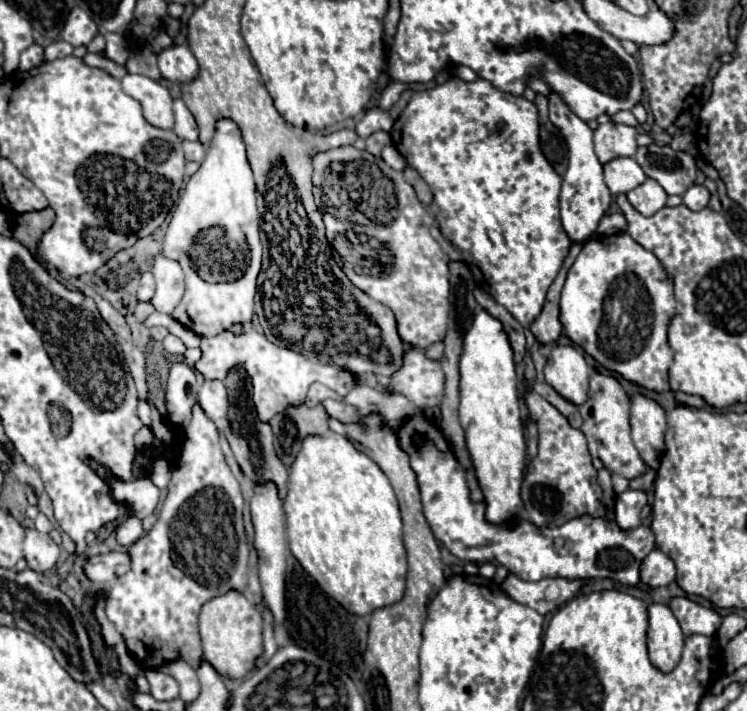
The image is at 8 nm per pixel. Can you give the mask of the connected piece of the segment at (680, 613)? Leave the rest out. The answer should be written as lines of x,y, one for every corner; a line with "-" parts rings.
673,597
669,601
669,607
677,617
685,637
693,633
715,637
723,621
723,617
713,607
703,607
701,603
695,603
687,597

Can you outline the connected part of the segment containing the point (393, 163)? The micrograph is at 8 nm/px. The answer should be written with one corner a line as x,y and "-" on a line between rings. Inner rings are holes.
387,145
387,147
383,149
383,161
385,161
389,167
397,169
397,171
403,171
405,165
407,165
405,159
399,155
399,151
395,151
393,145

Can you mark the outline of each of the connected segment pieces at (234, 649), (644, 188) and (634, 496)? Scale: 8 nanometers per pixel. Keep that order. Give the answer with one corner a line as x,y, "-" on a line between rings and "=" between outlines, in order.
231,589
223,595
207,601
199,615
199,633
205,659
221,673
231,679
243,679
255,667
255,659
263,651
261,641
261,613
259,609
239,591
=
645,179
645,183
641,183
637,189
627,193
627,199
639,213
649,217
657,213
661,207
665,207
667,193
655,179
=
629,489
629,493
617,495
617,501
615,501
615,521
619,523
619,527
623,527
623,529
639,527
639,523
641,523
639,513
641,513
641,509
645,505
647,505
647,493
645,491

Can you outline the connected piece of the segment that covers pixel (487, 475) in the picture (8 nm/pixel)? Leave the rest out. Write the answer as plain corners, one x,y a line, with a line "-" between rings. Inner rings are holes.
479,309
479,313
473,315
473,323
467,329
463,337
463,351
459,359
460,386
459,393
461,405
459,405
459,419
465,429
467,449
473,459
473,467
479,479
479,485
483,489
485,501
487,501
487,521
489,523
501,523
505,519
511,519
517,515
517,507
521,505
519,489
523,481
523,469
525,469
525,437
523,437
523,425
521,425
521,409
519,409
519,397
517,397
517,373
515,373
515,361
513,361
513,349
509,343
509,337
501,325
499,319
495,319
485,309

